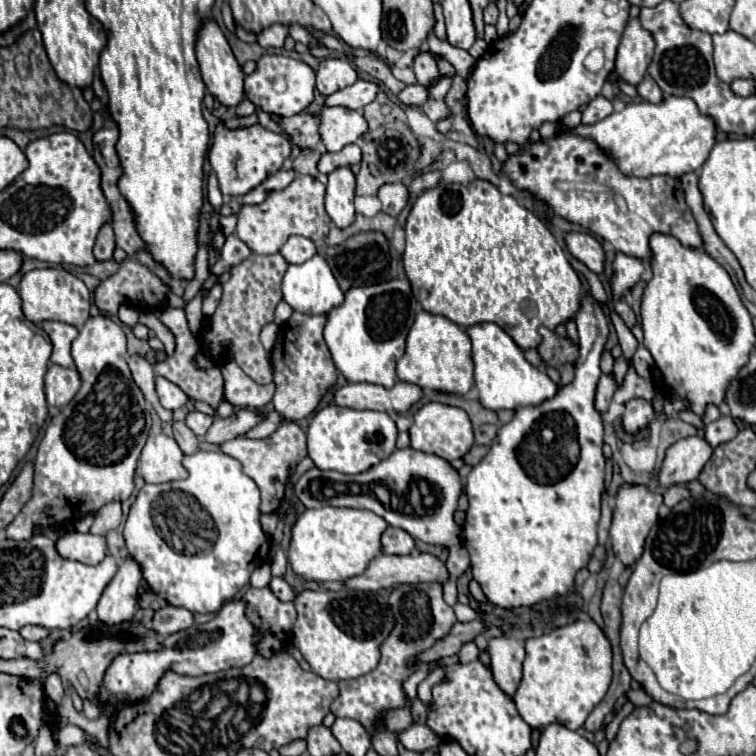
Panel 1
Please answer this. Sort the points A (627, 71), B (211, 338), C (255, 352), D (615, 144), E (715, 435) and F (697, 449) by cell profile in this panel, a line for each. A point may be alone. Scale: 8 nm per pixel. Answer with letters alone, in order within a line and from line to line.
A
B C
D
E
F

